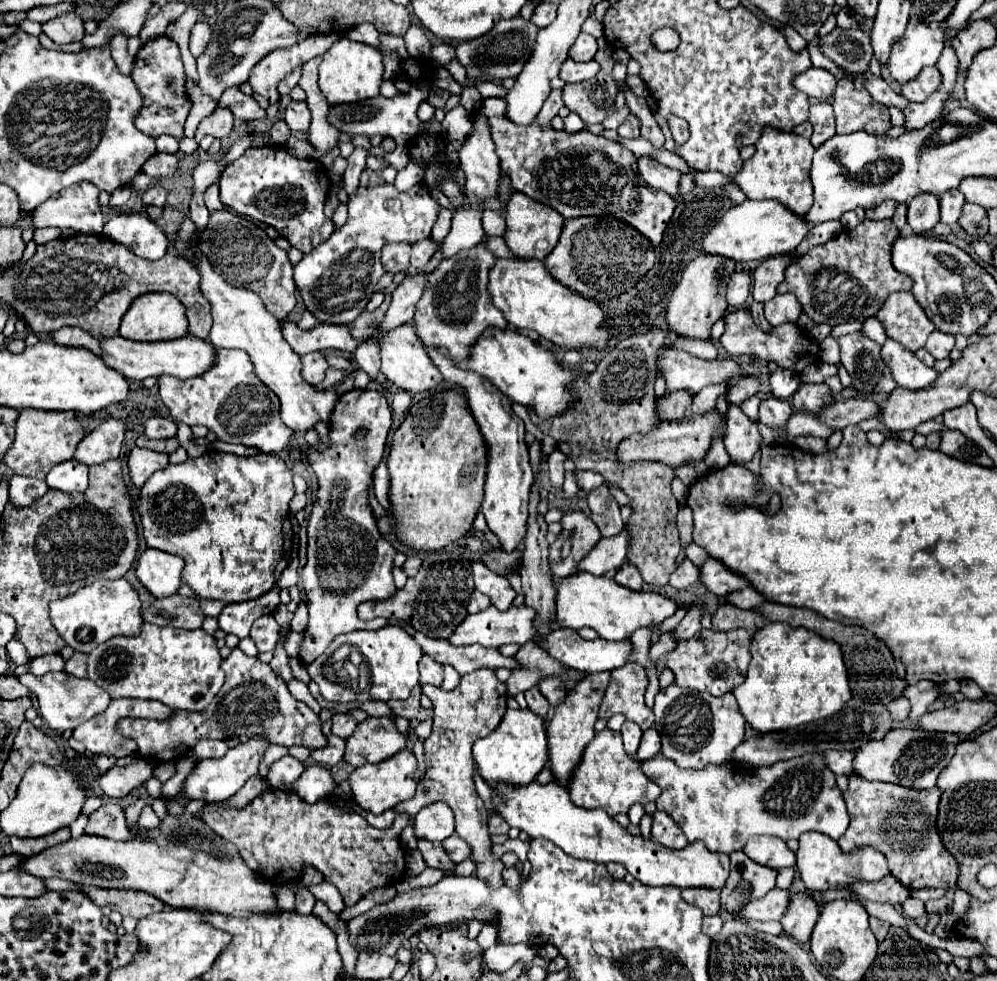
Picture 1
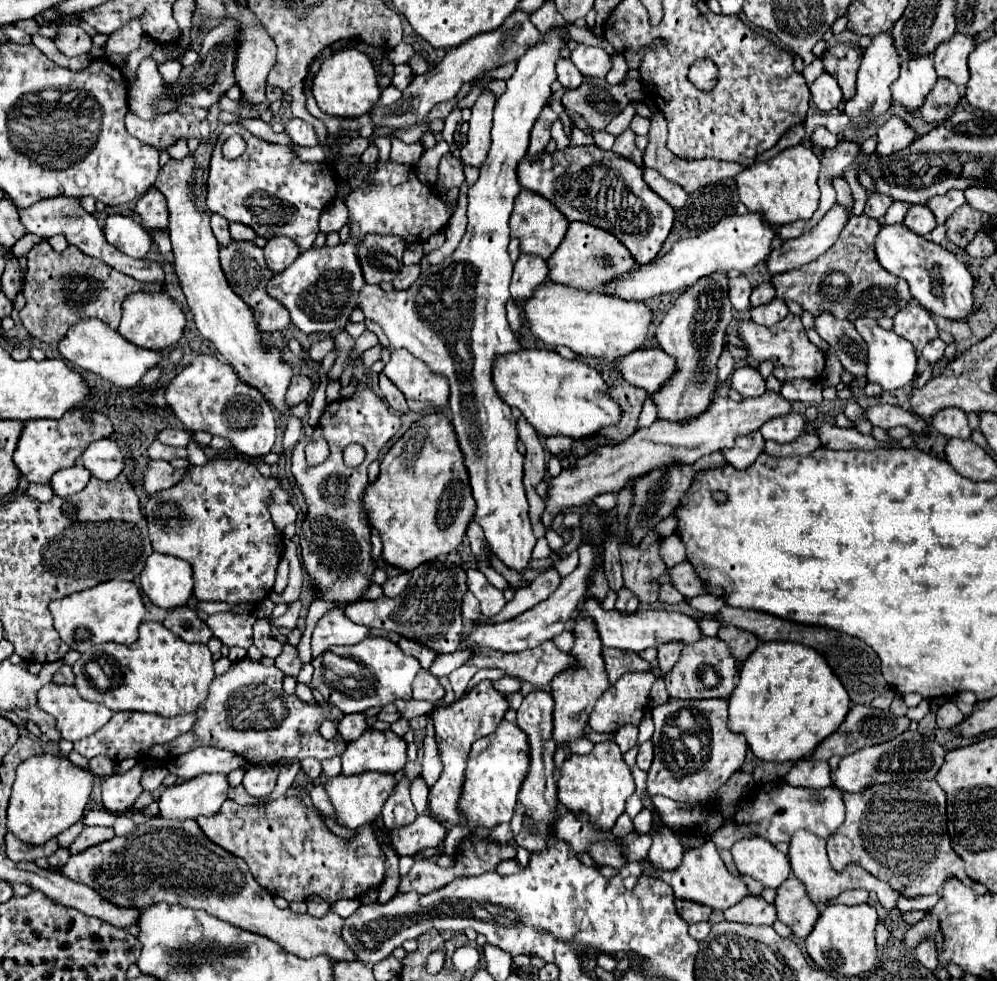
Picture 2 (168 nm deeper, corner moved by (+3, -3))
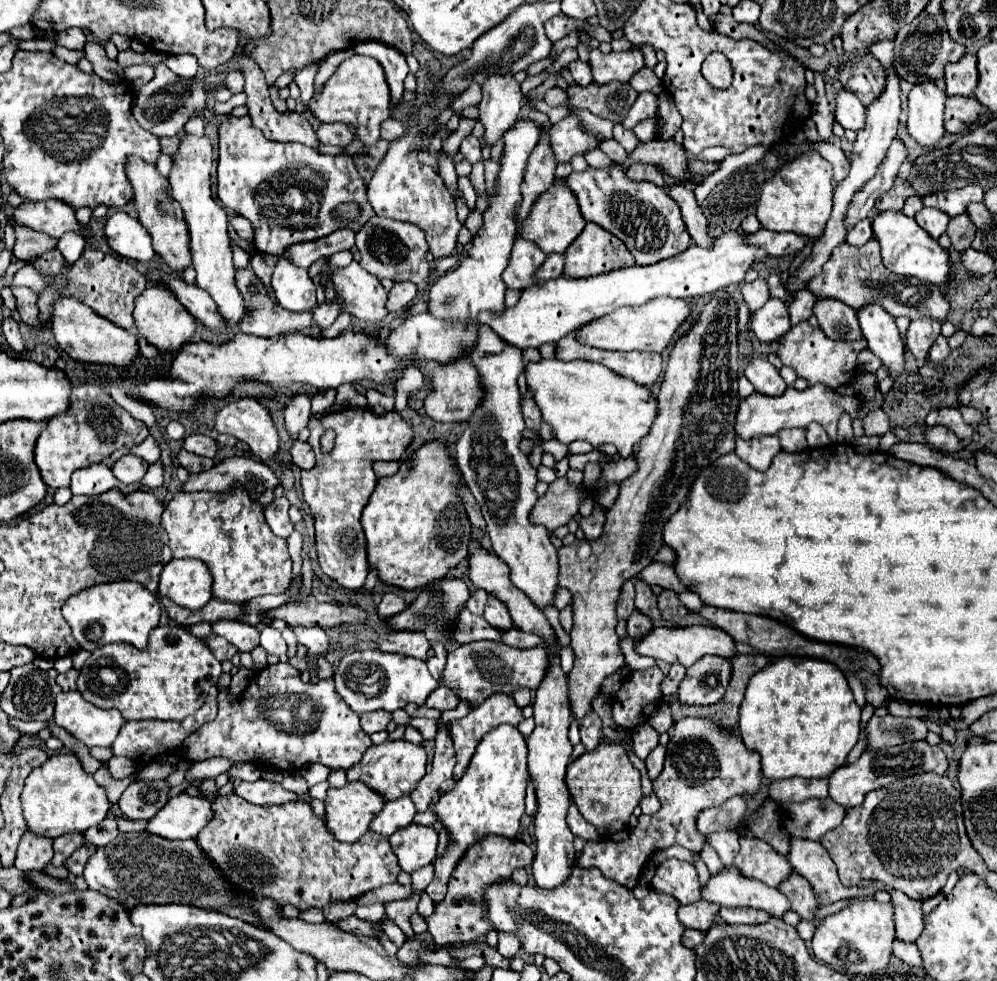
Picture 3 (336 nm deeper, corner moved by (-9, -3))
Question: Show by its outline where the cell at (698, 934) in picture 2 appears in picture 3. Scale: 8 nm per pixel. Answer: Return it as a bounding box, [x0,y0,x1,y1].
[682,930,706,948]

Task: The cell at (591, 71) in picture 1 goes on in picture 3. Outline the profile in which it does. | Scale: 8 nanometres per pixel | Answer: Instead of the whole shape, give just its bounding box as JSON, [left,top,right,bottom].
[568,60,592,86]

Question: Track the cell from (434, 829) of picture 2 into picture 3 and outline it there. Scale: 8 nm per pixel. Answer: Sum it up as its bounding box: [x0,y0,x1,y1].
[388,824,438,874]

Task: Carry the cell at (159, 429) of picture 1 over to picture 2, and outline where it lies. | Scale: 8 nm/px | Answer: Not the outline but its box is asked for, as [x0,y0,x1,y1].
[158,428,190,446]

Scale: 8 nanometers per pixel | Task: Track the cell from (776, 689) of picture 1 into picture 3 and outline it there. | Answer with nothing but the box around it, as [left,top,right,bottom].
[738,658,860,780]

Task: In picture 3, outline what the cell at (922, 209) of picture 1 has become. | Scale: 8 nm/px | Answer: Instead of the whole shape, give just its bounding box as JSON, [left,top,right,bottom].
[914,208,950,240]

